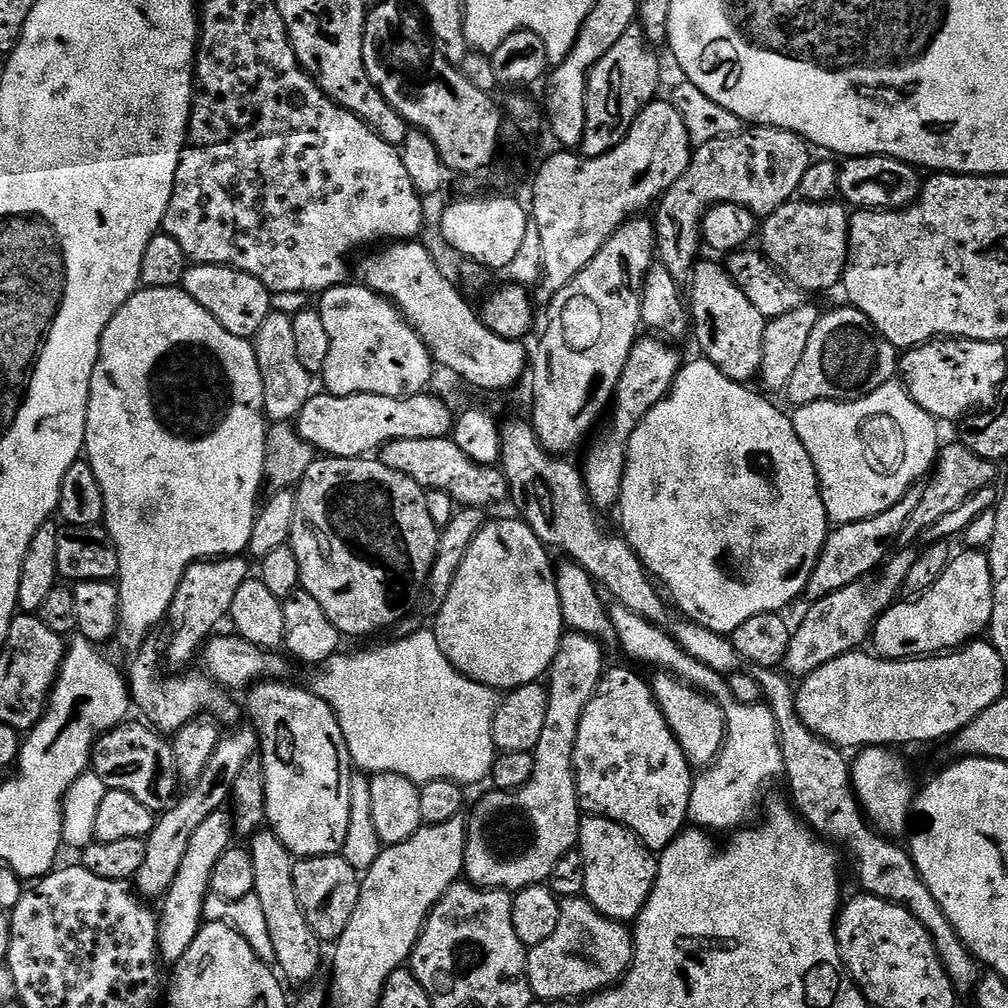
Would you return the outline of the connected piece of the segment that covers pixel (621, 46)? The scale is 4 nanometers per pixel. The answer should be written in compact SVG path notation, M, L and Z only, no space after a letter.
M639 26L626 30L622 38L606 51L605 56L597 62L588 75L586 90L586 126L585 134L579 145L579 151L585 159L601 157L624 141L630 134L630 126L638 118L638 114L647 104L652 103L660 88L660 60L656 57L657 49L649 44L644 31Z

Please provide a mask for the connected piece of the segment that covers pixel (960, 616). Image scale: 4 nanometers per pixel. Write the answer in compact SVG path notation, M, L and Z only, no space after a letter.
M965 551L949 559L942 578L930 590L909 599L909 604L894 603L879 616L870 637L871 643L876 643L875 655L885 660L910 660L947 654L989 631L994 610L990 562L983 551Z

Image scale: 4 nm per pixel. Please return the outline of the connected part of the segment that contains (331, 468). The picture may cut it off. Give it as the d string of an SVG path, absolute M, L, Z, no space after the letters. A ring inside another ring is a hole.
M329 456L327 458L318 458L306 470L298 487L295 489L296 509L290 537L290 547L294 550L294 558L298 558L298 570L300 571L300 588L311 594L318 601L318 606L326 610L326 618L334 622L341 637L348 636L372 636L375 632L380 632L383 628L388 630L395 629L396 625L404 619L408 608L416 599L421 599L425 591L428 575L432 573L434 558L438 550L441 529L436 527L434 518L430 518L430 510L426 510L425 489L418 486L406 474L398 474L398 470L390 470L390 466L380 463L376 458L357 458L347 460L341 456Z

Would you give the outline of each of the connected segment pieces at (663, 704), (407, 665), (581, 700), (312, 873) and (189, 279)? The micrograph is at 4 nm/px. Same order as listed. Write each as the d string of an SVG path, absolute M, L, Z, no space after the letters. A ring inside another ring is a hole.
M657 671L651 677L652 693L678 742L682 754L693 769L703 770L712 764L724 748L726 738L726 714L723 706L705 692L691 688L689 684L672 675L671 672Z
M435 631L411 632L409 636L393 641L393 644L384 644L369 652L330 657L321 671L325 672L310 684L310 691L329 704L338 718L353 765L364 774L398 774L410 778L418 786L435 780L452 780L461 786L480 784L483 780L485 783L492 775L492 764L498 755L492 737L497 693L463 676L448 661L446 654L442 654ZM404 732L412 732L412 744L404 745L408 740Z
M569 631L561 640L546 680L546 723L542 738L538 738L530 782L513 792L489 791L489 796L477 802L472 817L467 817L467 883L478 888L503 888L515 894L522 888L548 882L563 856L579 845L582 809L576 793L574 746L582 714L606 671L603 651L599 640L581 632Z
M342 854L305 856L297 859L292 869L294 895L298 898L298 906L302 906L302 914L306 914L306 922L310 922L310 930L314 930L322 942L339 940L342 930L346 930L346 925L354 914L354 906L358 906L361 873L356 872Z
M192 264L184 275L182 285L185 292L198 306L202 306L230 334L245 338L255 337L256 331L266 322L268 315L273 312L270 306L272 293L258 278L236 268L227 268L225 264Z

